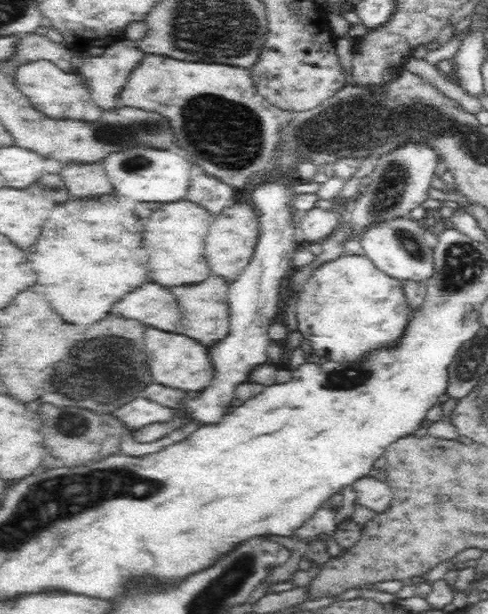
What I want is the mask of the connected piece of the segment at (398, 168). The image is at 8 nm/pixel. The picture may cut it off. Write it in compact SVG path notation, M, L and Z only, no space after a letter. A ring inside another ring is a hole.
M407 140L403 146L391 148L385 154L375 157L372 179L359 198L350 206L350 214L346 217L355 231L361 231L363 226L371 222L381 222L382 219L406 216L413 208L420 206L428 197L429 182L434 176L439 162L439 154L427 142Z

